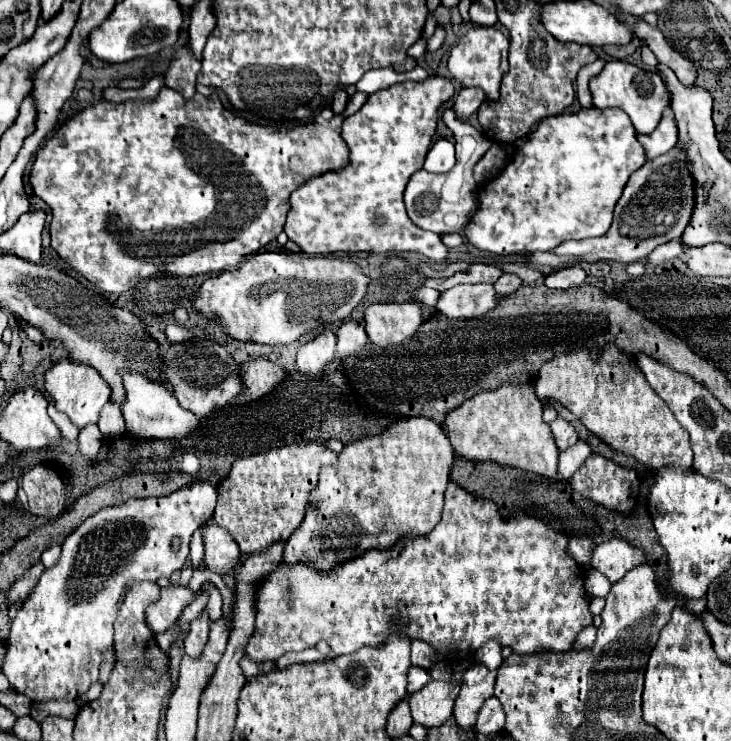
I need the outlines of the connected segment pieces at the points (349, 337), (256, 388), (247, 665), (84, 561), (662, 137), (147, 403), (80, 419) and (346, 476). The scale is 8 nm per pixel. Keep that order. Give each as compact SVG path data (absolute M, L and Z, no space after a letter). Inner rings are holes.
M345 320L337 332L337 352L341 358L351 356L355 350L367 344L367 332L361 322Z
M255 358L243 364L241 368L245 380L245 392L233 400L233 404L247 404L267 396L285 376L287 370L273 364L267 358Z
M243 658L239 662L239 666L241 666L241 670L243 670L247 680L251 680L253 676L259 676L263 672L271 672L273 670L273 662L263 662L261 664L261 662L253 662L253 660L247 660L247 658Z
M193 482L163 498L127 500L119 506L101 508L75 532L71 532L71 536L67 536L63 542L63 554L59 562L41 574L37 586L23 602L11 624L11 636L7 640L7 654L1 672L9 678L9 682L15 682L15 690L27 694L29 698L34 697L35 702L43 701L44 694L51 694L49 688L53 686L55 690L63 686L63 694L67 686L77 686L77 696L81 696L81 692L85 692L83 682L95 682L99 678L99 668L105 660L103 654L105 650L113 648L113 622L129 586L143 580L159 580L161 576L169 578L173 572L181 570L189 556L191 534L199 528L199 524L213 516L215 500L217 488L213 484ZM173 538L181 540L179 550L171 548Z
M667 108L663 112L663 120L651 134L637 134L639 144L645 148L647 160L653 160L665 152L669 152L677 144L677 128L673 112Z
M123 372L123 384L127 390L127 402L123 404L123 418L131 434L147 438L187 438L201 430L203 418L181 408L173 396L173 390L165 388L165 384L151 382L145 376L133 372Z
M61 358L59 362L55 362L53 368L45 372L45 390L55 402L55 408L59 412L65 412L69 420L79 428L85 428L87 424L97 424L99 412L109 402L111 396L109 384L99 376L99 372L95 372L95 368L73 362L69 358Z
M405 418L387 426L377 436L347 444L339 454L339 462L323 468L319 486L311 494L311 508L307 508L303 524L285 542L283 558L287 564L307 560L317 568L327 570L333 568L333 564L361 556L369 548L389 548L395 540L399 540L399 536L419 536L431 532L431 528L435 528L441 520L443 494L449 484L453 458L455 452L451 442L447 440L441 424L431 418Z

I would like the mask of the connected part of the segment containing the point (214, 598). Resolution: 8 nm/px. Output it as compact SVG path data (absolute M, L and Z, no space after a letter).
M205 582L202 586L202 590L209 594L209 600L206 606L206 610L211 620L217 620L222 616L222 596L218 589L211 583Z

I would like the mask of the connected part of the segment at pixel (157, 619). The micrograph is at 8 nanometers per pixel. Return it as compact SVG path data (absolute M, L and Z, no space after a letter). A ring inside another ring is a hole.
M167 586L161 590L161 598L147 608L147 624L151 624L153 632L159 634L163 628L169 628L176 621L182 610L191 604L199 592L181 586Z

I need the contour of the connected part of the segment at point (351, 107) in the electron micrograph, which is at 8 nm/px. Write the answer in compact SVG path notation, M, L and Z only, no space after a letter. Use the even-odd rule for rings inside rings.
M355 92L355 94L351 96L351 100L349 100L343 116L349 116L351 112L357 112L357 110L365 104L365 100L367 100L367 94L365 94L365 92Z

